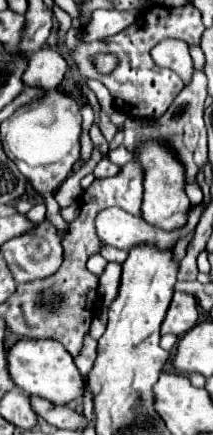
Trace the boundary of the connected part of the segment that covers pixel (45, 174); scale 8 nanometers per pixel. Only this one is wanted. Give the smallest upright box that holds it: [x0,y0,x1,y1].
[17,154,79,236]

